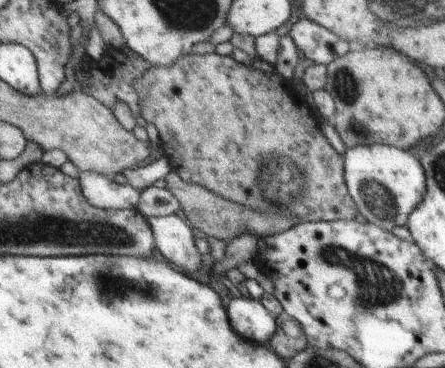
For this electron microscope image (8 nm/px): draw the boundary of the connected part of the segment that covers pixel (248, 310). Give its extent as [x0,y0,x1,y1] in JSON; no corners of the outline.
[228,297,277,345]

